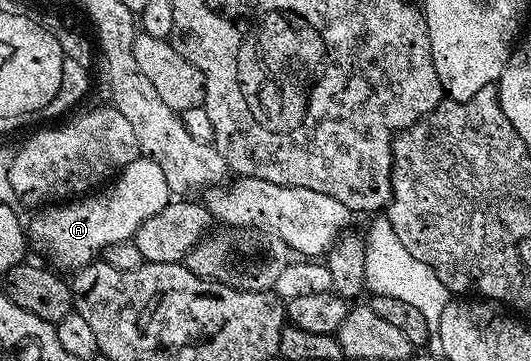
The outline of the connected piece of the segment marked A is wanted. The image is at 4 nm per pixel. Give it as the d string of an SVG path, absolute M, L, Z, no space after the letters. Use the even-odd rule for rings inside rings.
M140 156L115 175L102 192L92 192L78 200L51 204L40 209L28 221L25 233L32 251L36 250L56 271L82 270L107 246L134 239L137 228L172 201L173 195L165 180L165 172L152 158ZM103 193L104 194L99 194ZM97 253L97 254L95 254ZM68 270L68 271L67 271Z

